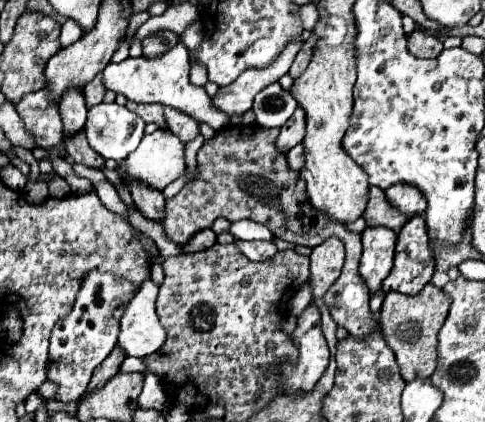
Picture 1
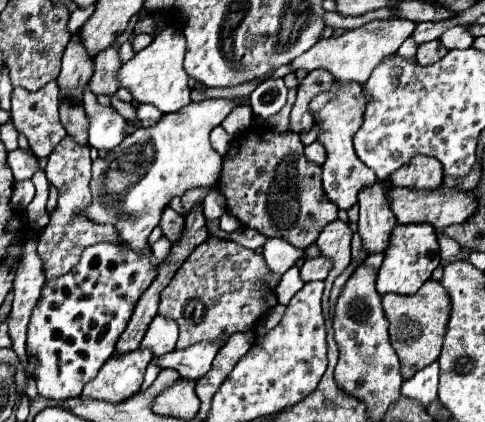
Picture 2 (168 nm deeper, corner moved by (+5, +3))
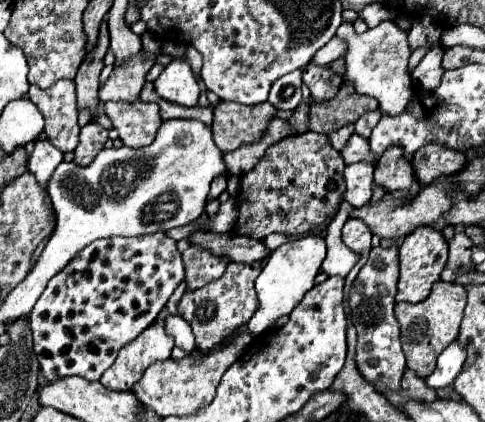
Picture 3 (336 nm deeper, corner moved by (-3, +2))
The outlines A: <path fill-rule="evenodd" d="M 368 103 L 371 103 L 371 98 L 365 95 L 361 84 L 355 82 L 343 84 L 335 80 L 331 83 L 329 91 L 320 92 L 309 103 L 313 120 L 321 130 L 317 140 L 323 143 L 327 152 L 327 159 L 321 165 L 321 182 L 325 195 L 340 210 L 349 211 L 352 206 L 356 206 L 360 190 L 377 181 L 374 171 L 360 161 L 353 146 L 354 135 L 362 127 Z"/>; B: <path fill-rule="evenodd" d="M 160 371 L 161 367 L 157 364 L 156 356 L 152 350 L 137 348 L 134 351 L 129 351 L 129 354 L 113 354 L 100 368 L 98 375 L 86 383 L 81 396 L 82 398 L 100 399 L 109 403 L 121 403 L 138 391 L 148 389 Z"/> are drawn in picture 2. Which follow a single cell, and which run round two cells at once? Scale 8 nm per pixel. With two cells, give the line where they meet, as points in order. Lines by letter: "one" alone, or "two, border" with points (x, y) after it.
A: one
B: two, border (155, 361), (153, 360), (145, 368), (143, 381), (140, 386), (141, 389)

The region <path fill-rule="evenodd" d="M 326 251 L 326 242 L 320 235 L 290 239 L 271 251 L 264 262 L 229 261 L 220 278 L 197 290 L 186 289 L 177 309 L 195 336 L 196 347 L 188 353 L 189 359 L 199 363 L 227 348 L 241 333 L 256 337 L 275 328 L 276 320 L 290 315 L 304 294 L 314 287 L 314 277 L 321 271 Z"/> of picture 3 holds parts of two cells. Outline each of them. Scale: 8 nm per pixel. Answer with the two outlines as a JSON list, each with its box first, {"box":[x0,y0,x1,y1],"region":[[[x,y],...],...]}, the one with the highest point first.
[{"box":[188,235,326,363],"region":[[[320,235],[304,236],[290,239],[281,244],[276,250],[271,251],[264,261],[261,274],[255,280],[255,289],[258,296],[259,307],[249,322],[236,328],[232,334],[220,341],[220,344],[209,349],[194,347],[188,355],[195,363],[207,359],[207,356],[227,348],[241,333],[250,333],[252,337],[264,335],[264,332],[275,328],[276,320],[285,315],[290,315],[292,310],[301,302],[302,297],[308,290],[314,287],[314,277],[321,271],[321,264],[326,256],[326,242]]]},{"box":[177,261,263,348],"region":[[[229,261],[220,278],[207,282],[197,290],[186,289],[177,309],[180,316],[190,324],[196,347],[213,348],[254,316],[259,307],[255,280],[261,274],[263,263],[263,261],[249,263]]]}]

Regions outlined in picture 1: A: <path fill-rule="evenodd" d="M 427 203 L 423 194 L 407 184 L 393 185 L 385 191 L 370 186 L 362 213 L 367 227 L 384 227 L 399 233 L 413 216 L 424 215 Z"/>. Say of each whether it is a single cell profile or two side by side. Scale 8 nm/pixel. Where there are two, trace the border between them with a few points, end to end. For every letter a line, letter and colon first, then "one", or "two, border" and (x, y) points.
A: two, border (385, 191), (384, 196), (388, 203), (408, 218)

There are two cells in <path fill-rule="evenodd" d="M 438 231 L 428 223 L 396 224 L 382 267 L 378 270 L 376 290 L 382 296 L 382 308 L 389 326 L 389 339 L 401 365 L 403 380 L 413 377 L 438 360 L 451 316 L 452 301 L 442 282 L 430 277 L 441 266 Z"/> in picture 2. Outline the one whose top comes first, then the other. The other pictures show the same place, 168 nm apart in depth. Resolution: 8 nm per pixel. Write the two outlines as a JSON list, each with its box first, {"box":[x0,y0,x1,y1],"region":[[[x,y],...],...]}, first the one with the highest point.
[{"box":[375,223,441,296],"region":[[[428,223],[396,224],[392,228],[390,241],[375,284],[380,296],[387,293],[396,293],[401,296],[412,295],[418,292],[422,284],[431,279],[434,269],[441,266],[437,235],[438,231]]]},{"box":[382,279,452,380],"region":[[[428,279],[412,295],[387,293],[382,296],[382,308],[390,323],[389,339],[401,365],[403,380],[438,360],[452,311],[450,294],[442,282]]]}]

